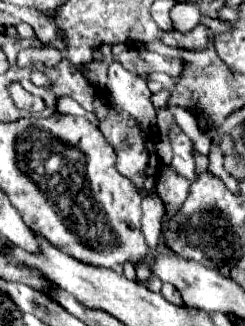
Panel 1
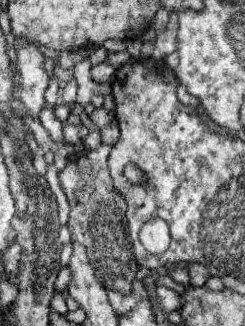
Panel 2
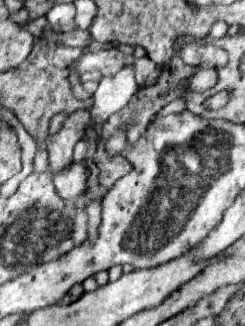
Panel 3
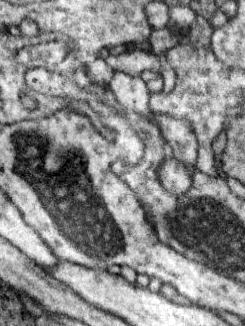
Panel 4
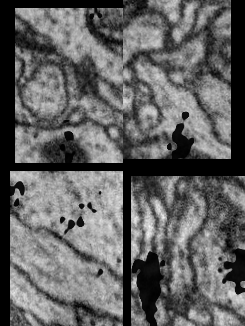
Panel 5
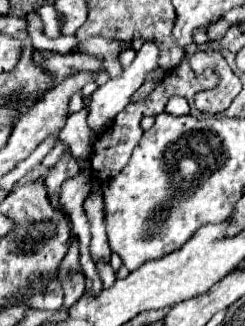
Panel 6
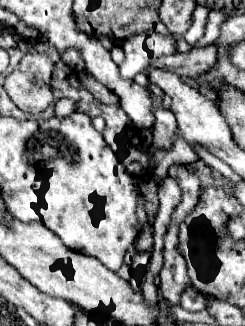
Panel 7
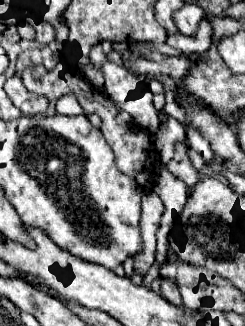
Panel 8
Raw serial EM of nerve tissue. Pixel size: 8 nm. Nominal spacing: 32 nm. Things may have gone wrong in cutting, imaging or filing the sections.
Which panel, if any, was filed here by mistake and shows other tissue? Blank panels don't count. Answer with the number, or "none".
2

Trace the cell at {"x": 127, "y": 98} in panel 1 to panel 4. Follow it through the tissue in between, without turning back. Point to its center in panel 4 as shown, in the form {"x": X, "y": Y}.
{"x": 131, "y": 94}

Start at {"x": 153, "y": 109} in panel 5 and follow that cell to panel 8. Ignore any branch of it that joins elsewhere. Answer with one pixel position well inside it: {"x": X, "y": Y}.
{"x": 163, "y": 139}

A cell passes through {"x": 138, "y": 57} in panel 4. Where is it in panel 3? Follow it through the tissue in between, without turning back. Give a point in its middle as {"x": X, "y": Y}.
{"x": 109, "y": 61}

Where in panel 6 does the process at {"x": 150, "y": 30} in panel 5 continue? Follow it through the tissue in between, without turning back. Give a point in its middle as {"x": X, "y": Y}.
{"x": 102, "y": 49}

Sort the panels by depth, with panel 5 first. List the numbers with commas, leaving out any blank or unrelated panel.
5, 7, 6, 8, 1, 3, 4

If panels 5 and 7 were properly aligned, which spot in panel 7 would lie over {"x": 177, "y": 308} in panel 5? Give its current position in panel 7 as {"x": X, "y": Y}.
{"x": 169, "y": 295}

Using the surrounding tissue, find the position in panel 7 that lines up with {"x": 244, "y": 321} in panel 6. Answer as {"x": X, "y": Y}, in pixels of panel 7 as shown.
{"x": 0, "y": 321}

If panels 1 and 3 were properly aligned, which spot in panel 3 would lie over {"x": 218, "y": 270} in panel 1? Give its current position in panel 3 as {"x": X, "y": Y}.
{"x": 26, "y": 270}

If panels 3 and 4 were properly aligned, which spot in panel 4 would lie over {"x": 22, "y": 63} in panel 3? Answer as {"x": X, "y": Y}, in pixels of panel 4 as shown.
{"x": 222, "y": 63}

